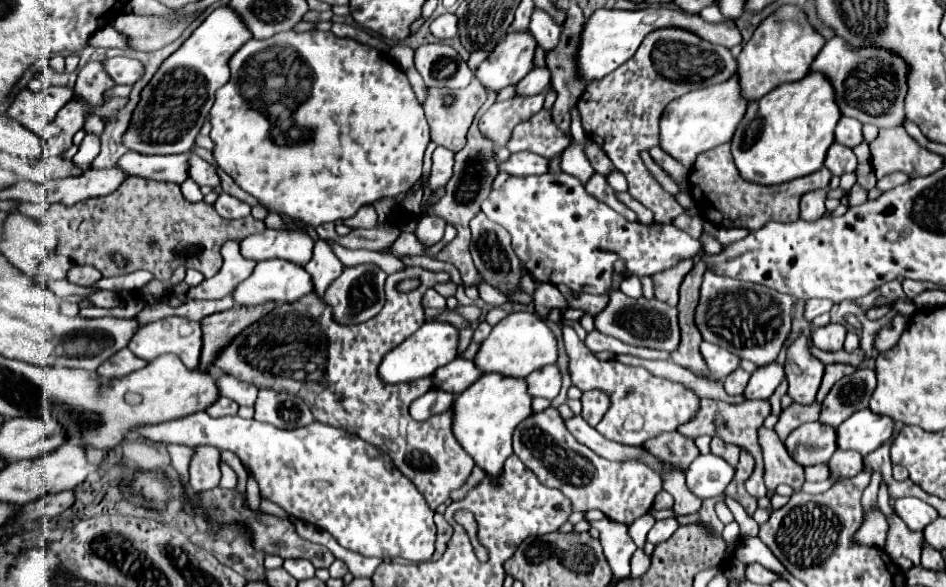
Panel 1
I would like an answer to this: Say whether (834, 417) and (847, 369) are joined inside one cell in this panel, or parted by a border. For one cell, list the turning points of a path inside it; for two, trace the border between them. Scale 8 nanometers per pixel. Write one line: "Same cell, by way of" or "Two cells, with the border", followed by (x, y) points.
Two cells, with the border (821, 403), (838, 380), (851, 376), (857, 369)

